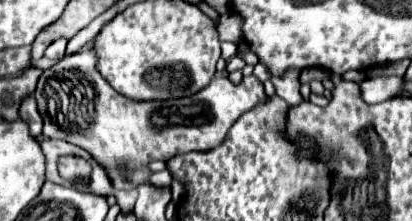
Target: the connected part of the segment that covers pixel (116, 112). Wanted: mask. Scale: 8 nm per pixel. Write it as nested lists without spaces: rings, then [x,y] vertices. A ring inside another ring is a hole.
[[[85,46],[41,74],[35,100],[45,122],[43,136],[81,146],[109,172],[115,188],[133,190],[147,182],[147,164],[151,160],[167,160],[195,150],[209,152],[221,146],[235,120],[265,100],[265,92],[253,74],[243,76],[239,84],[233,84],[227,76],[217,76],[207,88],[187,98],[137,102],[121,96],[107,84],[97,72],[93,48]]]

